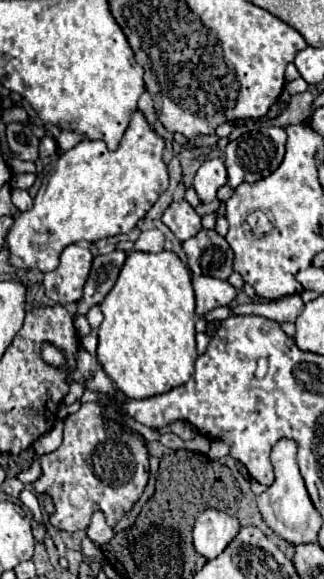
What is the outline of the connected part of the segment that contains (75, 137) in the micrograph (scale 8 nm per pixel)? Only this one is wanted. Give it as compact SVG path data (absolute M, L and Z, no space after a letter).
M62 132L60 136L58 136L58 148L62 150L62 152L66 152L68 148L74 148L78 142L82 142L84 140L84 136L82 134L76 134L76 132Z

